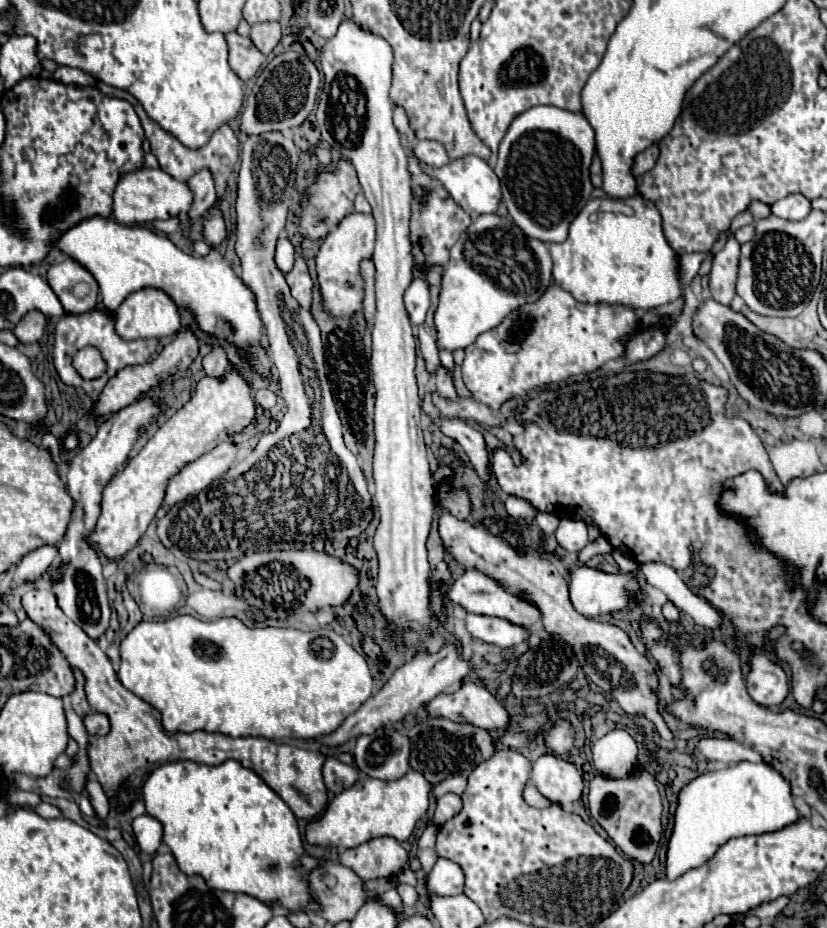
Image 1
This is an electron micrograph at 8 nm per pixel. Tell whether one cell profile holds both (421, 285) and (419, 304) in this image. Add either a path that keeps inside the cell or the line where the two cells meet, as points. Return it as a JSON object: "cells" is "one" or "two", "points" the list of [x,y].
{"cells":"one","points":[[419,295]]}

